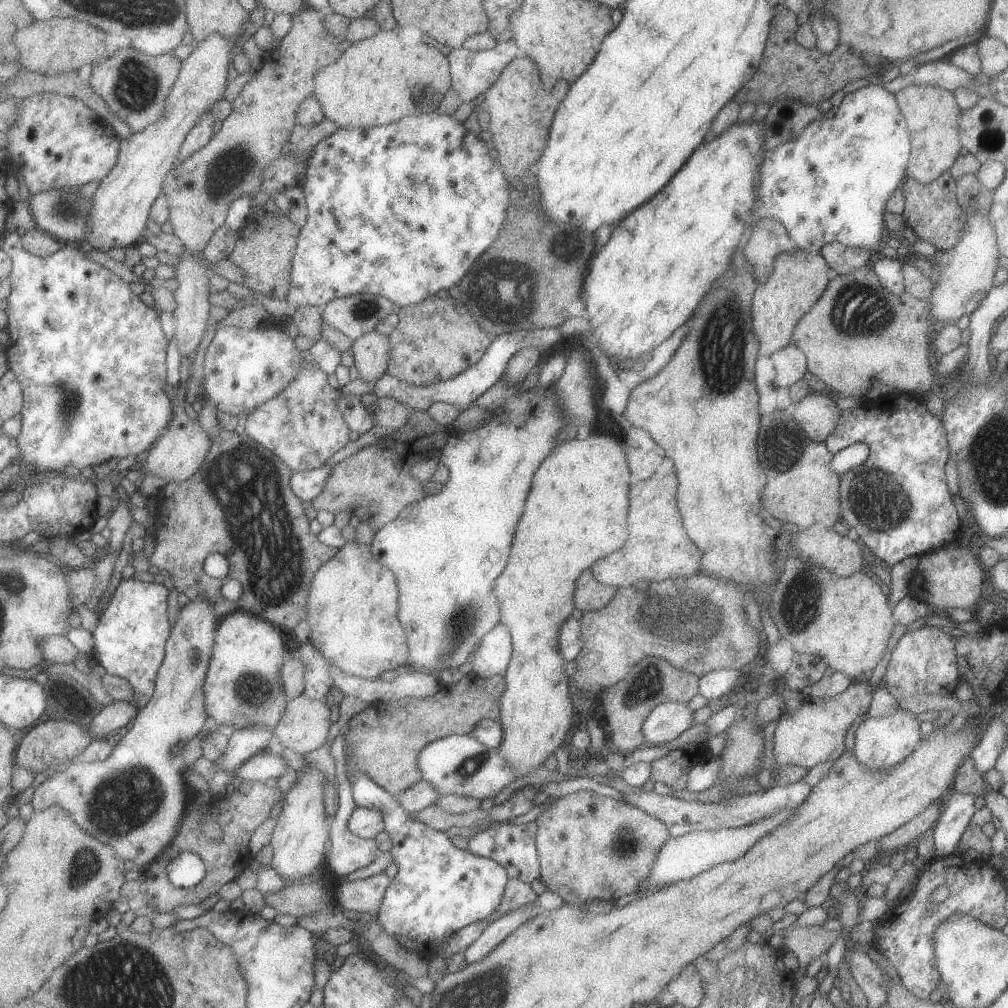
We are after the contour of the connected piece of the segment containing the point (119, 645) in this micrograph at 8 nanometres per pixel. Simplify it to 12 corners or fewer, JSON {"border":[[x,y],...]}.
{"border":[[122,580],[94,657],[154,699],[174,636],[167,583]]}

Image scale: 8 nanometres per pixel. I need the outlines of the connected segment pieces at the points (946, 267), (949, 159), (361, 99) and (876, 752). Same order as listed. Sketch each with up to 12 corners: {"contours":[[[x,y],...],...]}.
{"contours":[[[989,214],[966,216],[937,250],[930,316],[972,314],[999,267]],[[944,88],[895,93],[911,136],[906,177],[930,184],[963,154]],[[398,32],[347,44],[317,98],[344,129],[434,113],[449,56]],[[899,708],[862,721],[853,754],[870,770],[906,760],[920,723]]]}

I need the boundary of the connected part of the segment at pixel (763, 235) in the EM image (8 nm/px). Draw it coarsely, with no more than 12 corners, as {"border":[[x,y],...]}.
{"border":[[761,218],[744,248],[754,276],[799,246],[779,220]]}

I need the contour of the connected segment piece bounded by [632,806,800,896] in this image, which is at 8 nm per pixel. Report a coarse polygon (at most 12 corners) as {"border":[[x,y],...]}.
{"border":[[800,806],[739,828],[671,837],[641,888],[658,892],[742,858]]}

